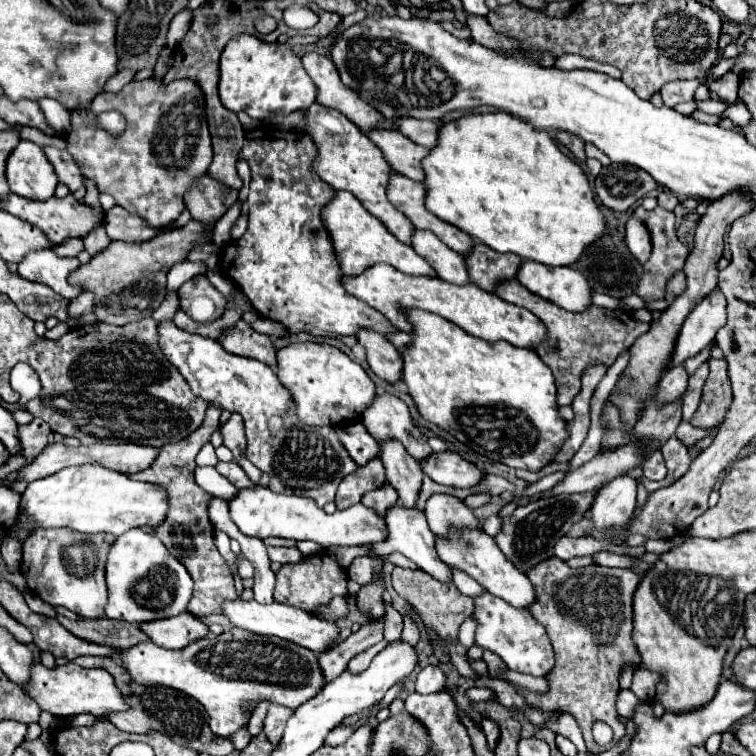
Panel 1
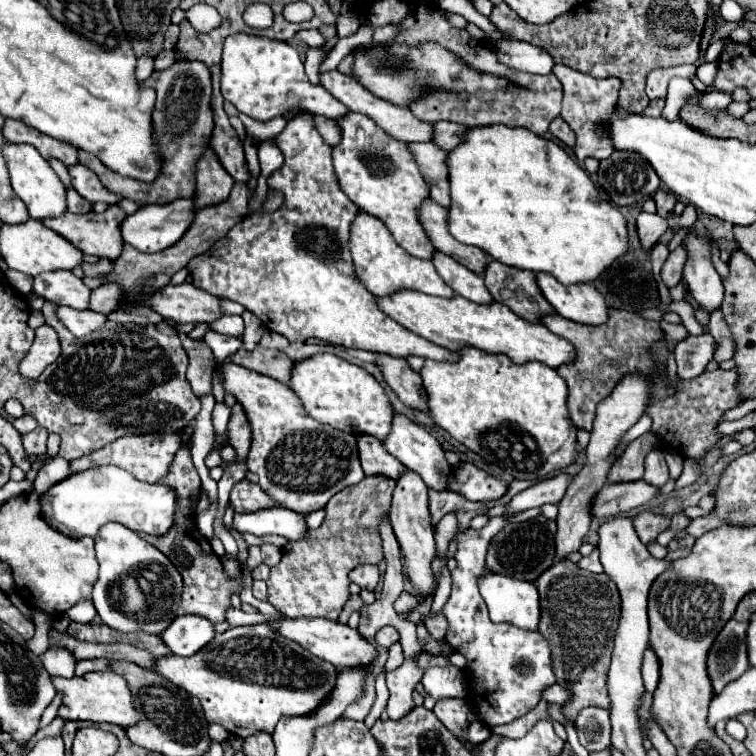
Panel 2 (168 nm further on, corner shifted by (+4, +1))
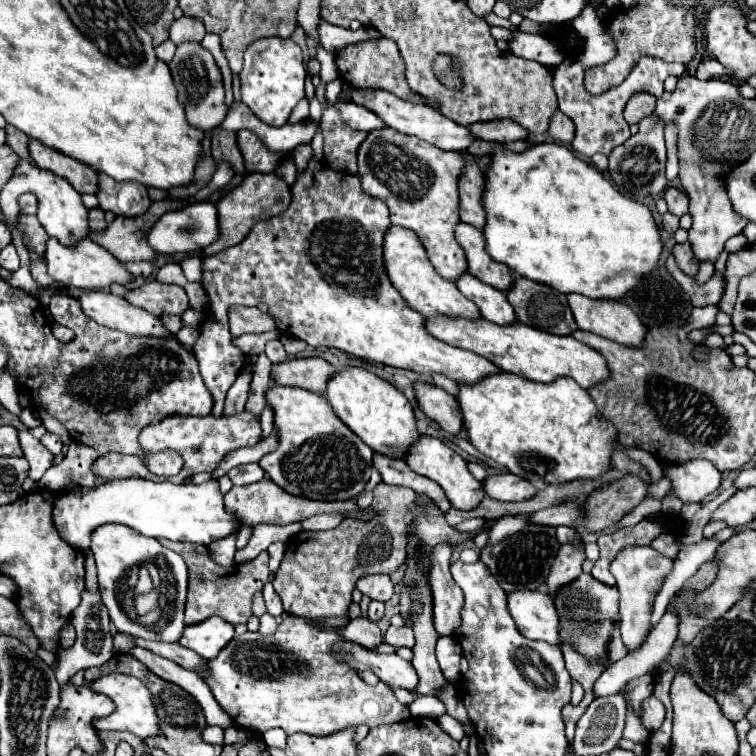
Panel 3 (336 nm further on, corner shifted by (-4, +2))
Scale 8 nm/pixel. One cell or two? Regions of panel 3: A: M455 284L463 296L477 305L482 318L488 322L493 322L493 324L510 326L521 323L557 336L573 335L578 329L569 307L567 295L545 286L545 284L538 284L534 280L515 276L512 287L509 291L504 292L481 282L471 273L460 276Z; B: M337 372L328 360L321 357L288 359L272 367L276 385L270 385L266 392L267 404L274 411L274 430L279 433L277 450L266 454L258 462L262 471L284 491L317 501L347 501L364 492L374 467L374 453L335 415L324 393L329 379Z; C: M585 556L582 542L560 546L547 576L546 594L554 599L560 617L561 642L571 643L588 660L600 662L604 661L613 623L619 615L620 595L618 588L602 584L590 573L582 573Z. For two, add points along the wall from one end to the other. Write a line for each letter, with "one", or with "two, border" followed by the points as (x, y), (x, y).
A: two, border (506, 292), (506, 299), (513, 308), (518, 322)
B: two, border (276, 385), (295, 386), (323, 394)
C: two, border (582, 573), (565, 584), (554, 595), (554, 598)

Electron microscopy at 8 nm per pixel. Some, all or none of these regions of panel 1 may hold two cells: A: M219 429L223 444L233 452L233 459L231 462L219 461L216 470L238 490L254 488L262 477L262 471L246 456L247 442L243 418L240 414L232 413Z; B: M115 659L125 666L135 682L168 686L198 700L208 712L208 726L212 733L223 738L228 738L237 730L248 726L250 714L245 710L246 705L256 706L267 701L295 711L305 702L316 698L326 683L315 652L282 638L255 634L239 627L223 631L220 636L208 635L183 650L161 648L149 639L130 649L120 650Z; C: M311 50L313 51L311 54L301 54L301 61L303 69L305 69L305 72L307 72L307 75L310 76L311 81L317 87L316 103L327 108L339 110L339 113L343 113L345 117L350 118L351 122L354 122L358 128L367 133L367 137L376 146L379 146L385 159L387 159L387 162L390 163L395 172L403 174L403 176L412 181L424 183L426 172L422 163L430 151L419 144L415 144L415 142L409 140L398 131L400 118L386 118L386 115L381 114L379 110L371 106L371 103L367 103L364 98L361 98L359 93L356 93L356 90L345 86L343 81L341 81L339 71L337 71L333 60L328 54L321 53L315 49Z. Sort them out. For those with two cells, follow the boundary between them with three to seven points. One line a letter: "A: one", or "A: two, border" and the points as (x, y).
A: two, border (232, 461), (240, 467), (255, 485)
B: one
C: two, border (397, 131), (383, 129), (367, 133)

